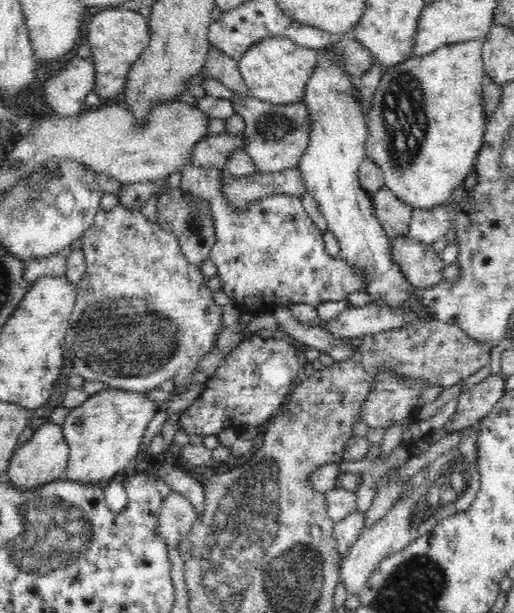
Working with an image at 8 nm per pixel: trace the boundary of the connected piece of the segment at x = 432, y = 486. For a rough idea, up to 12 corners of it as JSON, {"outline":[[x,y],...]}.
{"outline":[[478,431],[365,528],[340,564],[359,596],[381,560],[466,511],[479,492]]}

